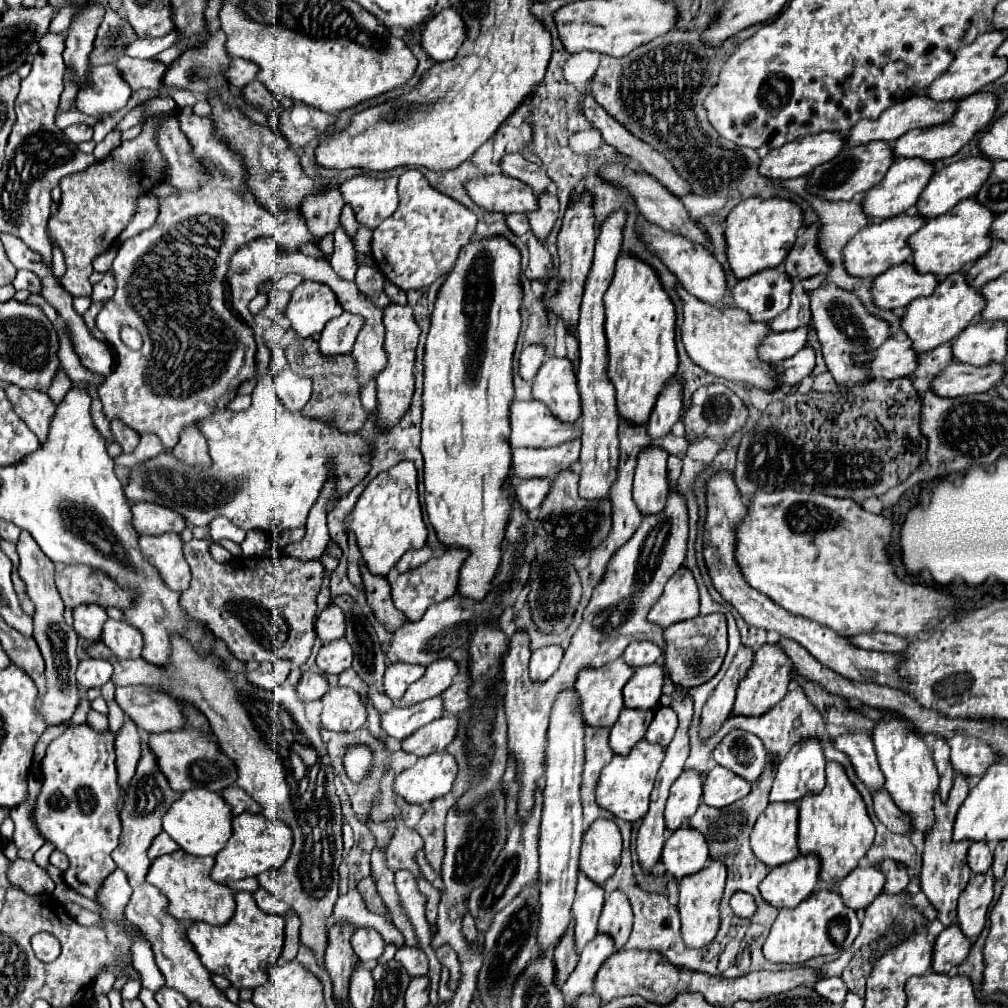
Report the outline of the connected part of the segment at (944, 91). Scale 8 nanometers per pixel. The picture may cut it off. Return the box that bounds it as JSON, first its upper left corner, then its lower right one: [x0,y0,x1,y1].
[925,30,1007,100]

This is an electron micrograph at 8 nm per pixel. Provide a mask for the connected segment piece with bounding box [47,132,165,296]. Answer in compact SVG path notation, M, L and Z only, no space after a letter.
M141 132L135 140L117 146L101 164L97 164L97 168L89 168L89 172L73 174L61 180L63 198L57 212L49 218L47 230L53 246L61 248L67 262L67 272L61 280L65 290L73 296L91 294L91 262L113 246L113 240L117 240L129 224L137 198L149 192L147 188L159 184L163 174L165 164L161 164L161 152L157 152L153 136L149 136L149 132Z

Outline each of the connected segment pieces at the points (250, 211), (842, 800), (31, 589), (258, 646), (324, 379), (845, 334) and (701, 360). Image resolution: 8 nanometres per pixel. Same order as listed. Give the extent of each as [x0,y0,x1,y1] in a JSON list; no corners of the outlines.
[[95,114,311,450],[799,762,875,880],[17,530,79,726],[181,538,323,666],[285,332,369,432],[809,284,889,388],[677,286,777,392]]

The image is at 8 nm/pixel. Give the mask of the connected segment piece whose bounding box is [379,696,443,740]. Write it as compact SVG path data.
M439 696L437 700L425 700L421 704L415 704L413 708L391 708L387 712L379 712L381 730L395 740L403 740L405 736L409 736L409 732L415 732L417 728L441 716L443 712Z

